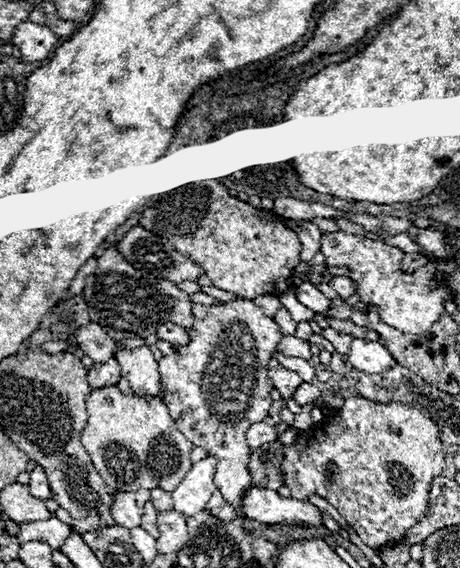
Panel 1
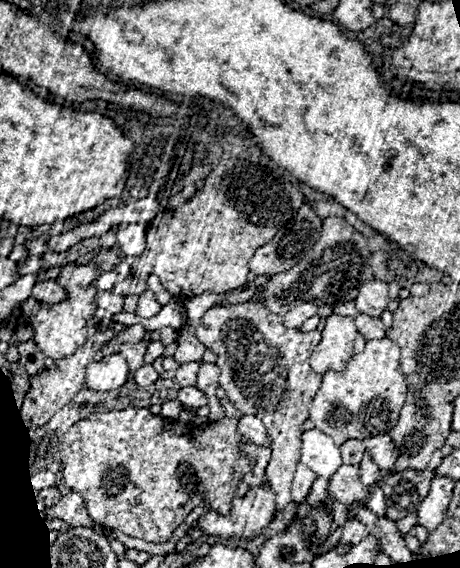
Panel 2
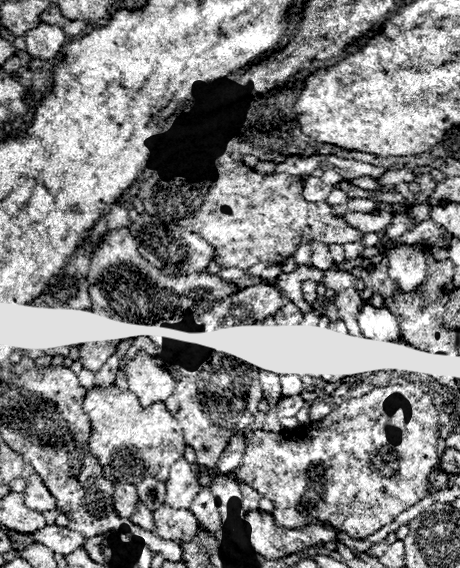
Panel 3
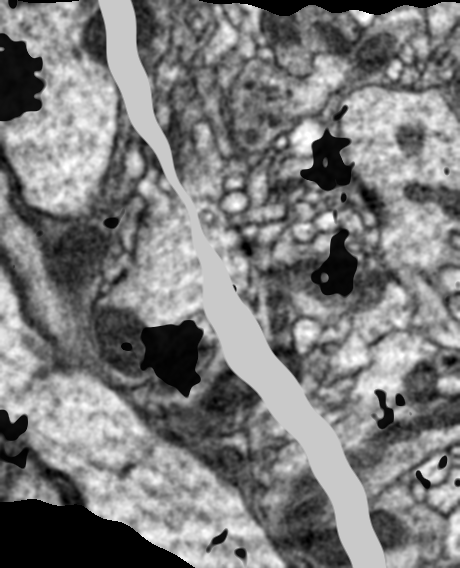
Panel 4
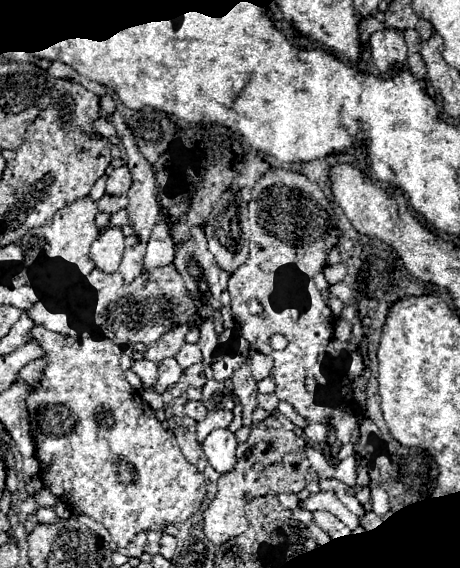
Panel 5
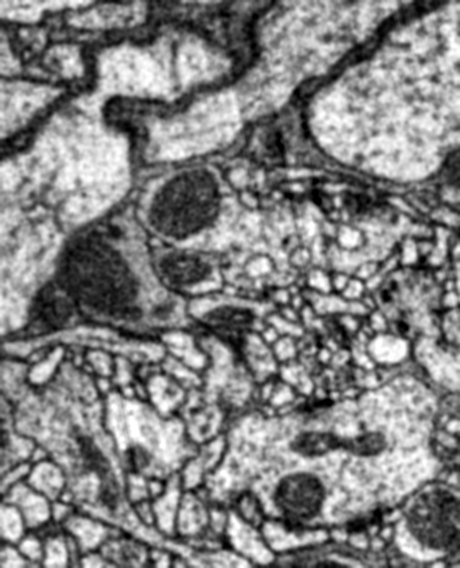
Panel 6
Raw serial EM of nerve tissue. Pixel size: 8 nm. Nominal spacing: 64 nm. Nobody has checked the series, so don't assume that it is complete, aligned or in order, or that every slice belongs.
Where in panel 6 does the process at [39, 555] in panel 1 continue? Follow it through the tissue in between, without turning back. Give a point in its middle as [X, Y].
[57, 558]

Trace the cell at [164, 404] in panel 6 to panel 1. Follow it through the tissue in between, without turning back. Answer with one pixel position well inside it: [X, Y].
[144, 374]

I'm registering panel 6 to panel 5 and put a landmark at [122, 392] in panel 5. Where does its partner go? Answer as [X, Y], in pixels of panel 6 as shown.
[298, 421]

